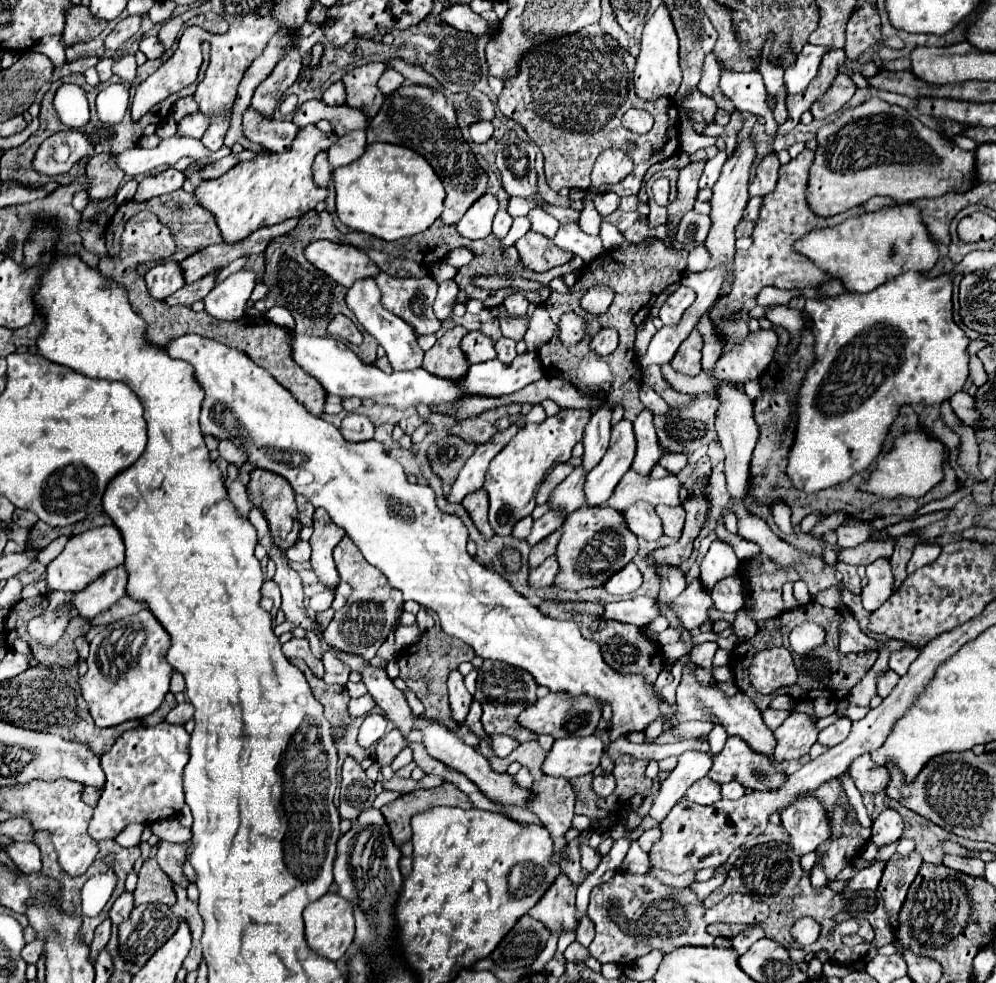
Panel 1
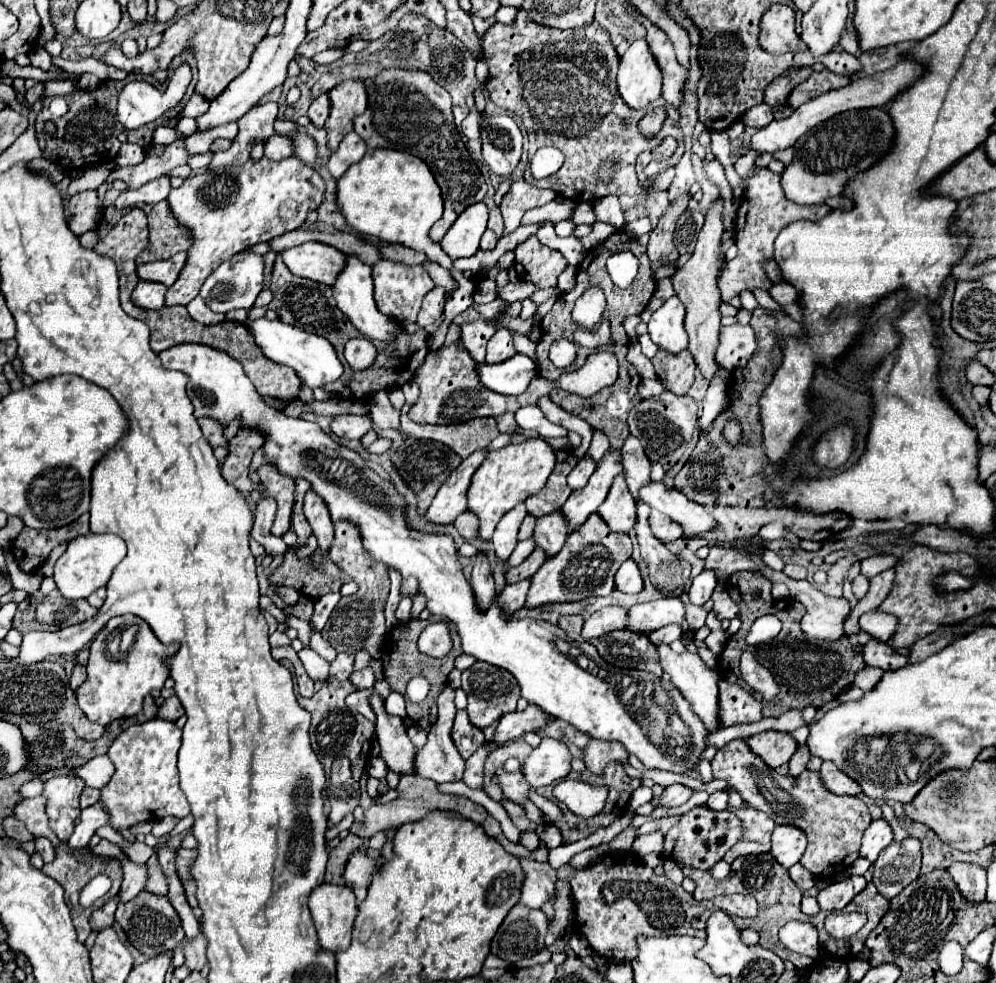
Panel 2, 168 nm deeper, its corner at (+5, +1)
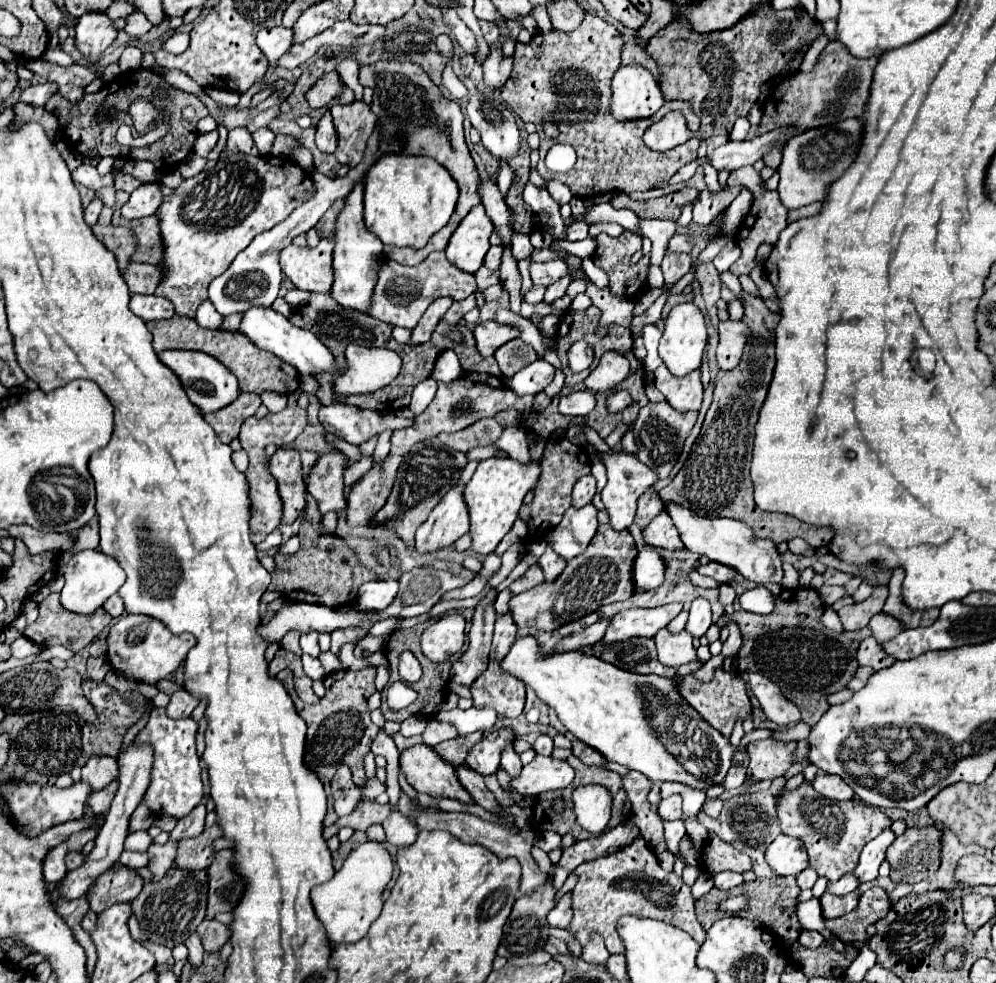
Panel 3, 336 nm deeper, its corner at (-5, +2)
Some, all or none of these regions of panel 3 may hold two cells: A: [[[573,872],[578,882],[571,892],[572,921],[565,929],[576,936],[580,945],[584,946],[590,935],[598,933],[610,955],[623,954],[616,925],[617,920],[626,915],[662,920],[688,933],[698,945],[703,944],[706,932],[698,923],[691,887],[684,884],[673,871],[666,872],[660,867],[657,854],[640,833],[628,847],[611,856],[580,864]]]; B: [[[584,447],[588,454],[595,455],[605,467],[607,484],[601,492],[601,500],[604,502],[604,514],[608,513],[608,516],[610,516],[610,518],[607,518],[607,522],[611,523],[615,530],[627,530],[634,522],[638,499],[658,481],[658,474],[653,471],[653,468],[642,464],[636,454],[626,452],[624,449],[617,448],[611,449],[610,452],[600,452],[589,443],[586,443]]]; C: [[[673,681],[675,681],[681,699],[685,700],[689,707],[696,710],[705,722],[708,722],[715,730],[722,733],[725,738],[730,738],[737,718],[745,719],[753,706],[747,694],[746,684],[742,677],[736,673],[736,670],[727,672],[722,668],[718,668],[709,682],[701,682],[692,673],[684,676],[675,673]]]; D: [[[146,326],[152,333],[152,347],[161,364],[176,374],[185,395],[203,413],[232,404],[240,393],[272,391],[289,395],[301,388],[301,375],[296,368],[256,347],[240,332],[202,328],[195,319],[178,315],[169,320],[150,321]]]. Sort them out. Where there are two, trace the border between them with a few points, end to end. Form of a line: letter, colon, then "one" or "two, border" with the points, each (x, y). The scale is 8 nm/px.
A: one
B: one
C: one
D: two, border (157, 353), (164, 349), (172, 348), (203, 351), (217, 359), (236, 378), (240, 392)

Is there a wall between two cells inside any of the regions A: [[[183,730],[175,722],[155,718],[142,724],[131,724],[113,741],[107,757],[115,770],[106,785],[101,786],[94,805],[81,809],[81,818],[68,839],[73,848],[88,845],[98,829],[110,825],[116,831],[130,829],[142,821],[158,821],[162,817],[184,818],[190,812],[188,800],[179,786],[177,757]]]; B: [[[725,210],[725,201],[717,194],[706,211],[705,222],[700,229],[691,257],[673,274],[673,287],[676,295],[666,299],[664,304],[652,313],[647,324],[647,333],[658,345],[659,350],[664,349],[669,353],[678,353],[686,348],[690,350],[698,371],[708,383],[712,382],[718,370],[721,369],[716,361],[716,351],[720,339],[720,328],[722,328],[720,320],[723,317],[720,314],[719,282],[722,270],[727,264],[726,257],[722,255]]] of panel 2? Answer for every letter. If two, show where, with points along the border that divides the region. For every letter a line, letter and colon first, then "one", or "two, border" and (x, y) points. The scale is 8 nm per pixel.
A: one
B: two, border (676, 295), (684, 307), (683, 328), (688, 338), (687, 347)

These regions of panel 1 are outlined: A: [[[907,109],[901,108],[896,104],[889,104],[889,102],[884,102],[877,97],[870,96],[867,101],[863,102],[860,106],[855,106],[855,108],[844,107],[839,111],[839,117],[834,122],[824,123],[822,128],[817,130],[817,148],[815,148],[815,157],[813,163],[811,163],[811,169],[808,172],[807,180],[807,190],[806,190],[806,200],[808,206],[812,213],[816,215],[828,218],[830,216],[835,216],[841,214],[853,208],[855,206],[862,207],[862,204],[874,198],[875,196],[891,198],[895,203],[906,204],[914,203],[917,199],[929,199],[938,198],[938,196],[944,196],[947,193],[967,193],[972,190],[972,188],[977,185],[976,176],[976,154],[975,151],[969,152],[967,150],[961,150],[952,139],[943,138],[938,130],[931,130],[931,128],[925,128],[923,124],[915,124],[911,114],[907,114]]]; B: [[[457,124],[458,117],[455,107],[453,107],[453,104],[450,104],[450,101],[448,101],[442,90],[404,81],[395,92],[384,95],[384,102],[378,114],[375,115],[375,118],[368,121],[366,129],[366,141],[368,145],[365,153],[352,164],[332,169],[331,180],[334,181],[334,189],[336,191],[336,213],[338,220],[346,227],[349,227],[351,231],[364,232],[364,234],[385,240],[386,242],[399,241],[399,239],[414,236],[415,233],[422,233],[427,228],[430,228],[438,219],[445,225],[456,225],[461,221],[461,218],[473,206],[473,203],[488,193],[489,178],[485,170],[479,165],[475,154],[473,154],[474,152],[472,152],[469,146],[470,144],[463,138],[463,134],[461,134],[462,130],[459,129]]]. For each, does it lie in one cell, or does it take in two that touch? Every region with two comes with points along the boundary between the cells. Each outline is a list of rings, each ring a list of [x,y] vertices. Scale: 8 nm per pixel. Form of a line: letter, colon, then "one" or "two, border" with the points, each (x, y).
A: one
B: two, border (368, 144), (381, 141), (403, 145), (416, 151), (428, 163), (444, 188), (440, 218)

